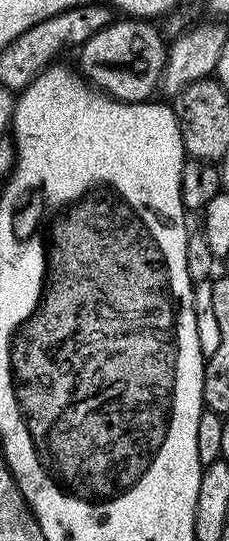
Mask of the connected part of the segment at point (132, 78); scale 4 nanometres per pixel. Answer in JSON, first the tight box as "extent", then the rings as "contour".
{"extent":[79,20,168,102],"contour":[[[113,20],[109,26],[102,28],[84,45],[79,47],[81,75],[97,90],[105,93],[110,98],[117,98],[119,102],[142,102],[153,97],[152,89],[157,89],[161,74],[164,73],[164,64],[168,56],[166,38],[160,35],[160,30],[148,20]]]}

